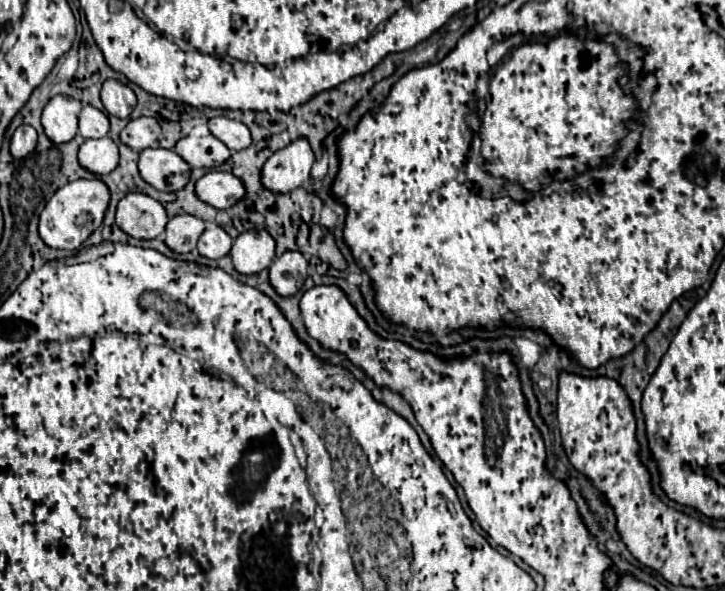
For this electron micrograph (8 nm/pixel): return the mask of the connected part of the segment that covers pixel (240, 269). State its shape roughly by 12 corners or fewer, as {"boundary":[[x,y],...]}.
{"boundary":[[265,229],[239,235],[231,249],[241,275],[261,273],[275,257]]}

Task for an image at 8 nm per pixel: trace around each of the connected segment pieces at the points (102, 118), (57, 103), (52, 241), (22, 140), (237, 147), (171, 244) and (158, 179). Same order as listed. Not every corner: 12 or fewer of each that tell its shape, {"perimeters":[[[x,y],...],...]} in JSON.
{"perimeters":[[[93,105],[79,115],[79,133],[99,139],[109,133],[109,119]],[[55,95],[43,109],[43,129],[53,143],[77,135],[81,101]],[[77,179],[39,217],[53,249],[79,249],[101,225],[109,187]],[[21,125],[11,139],[11,155],[23,159],[35,151],[35,129]],[[225,115],[211,117],[207,127],[231,151],[251,145],[243,123]],[[177,215],[167,223],[165,245],[193,251],[205,229],[199,217]],[[171,149],[139,153],[139,173],[159,191],[187,185],[191,167]]]}

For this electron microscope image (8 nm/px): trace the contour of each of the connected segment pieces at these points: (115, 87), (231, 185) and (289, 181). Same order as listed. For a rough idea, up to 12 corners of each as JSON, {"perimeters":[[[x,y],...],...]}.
{"perimeters":[[[107,79],[101,101],[111,115],[127,119],[135,93],[121,81]],[[209,171],[195,193],[215,209],[229,209],[245,189],[233,173]],[[297,139],[265,161],[261,185],[289,193],[309,181],[315,157]]]}

